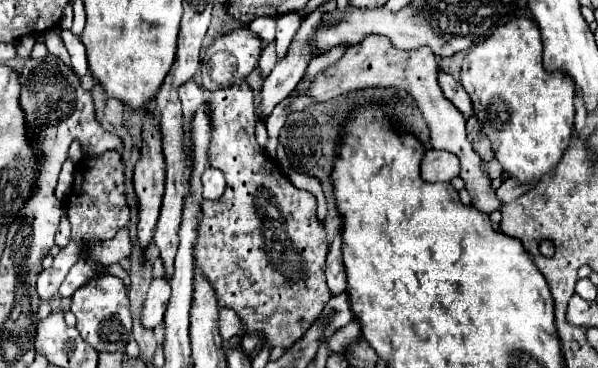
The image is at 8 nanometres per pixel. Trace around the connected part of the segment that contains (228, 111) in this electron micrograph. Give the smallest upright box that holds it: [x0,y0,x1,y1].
[196,81,330,347]

